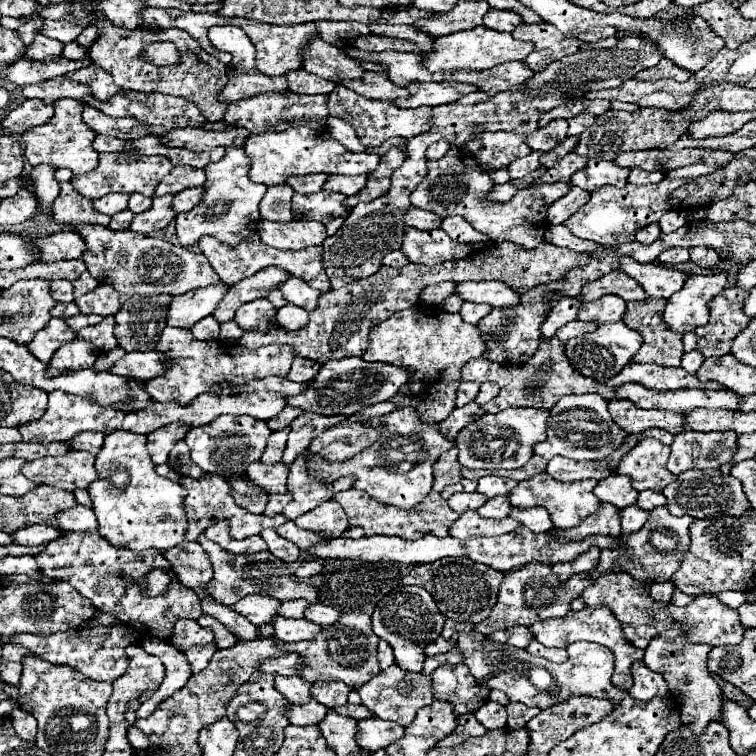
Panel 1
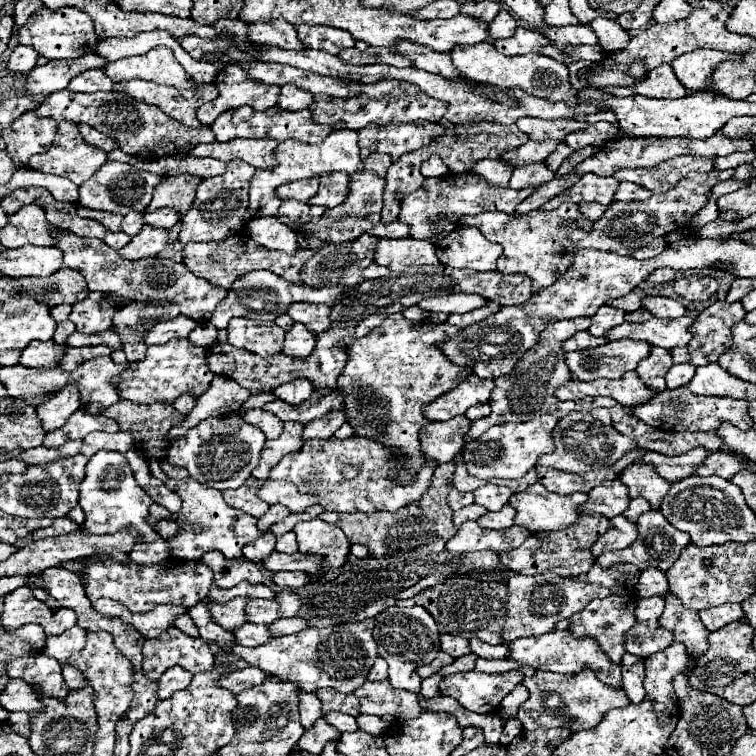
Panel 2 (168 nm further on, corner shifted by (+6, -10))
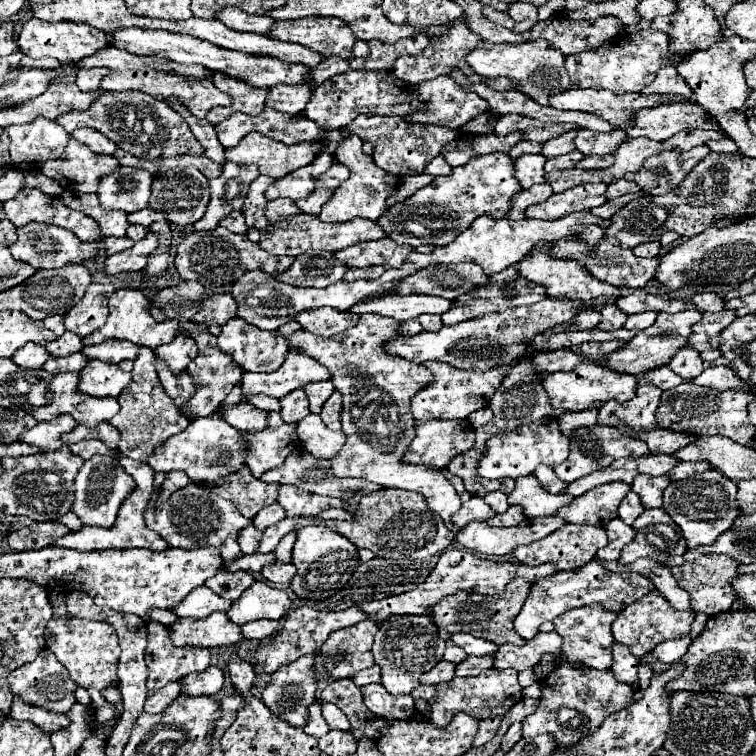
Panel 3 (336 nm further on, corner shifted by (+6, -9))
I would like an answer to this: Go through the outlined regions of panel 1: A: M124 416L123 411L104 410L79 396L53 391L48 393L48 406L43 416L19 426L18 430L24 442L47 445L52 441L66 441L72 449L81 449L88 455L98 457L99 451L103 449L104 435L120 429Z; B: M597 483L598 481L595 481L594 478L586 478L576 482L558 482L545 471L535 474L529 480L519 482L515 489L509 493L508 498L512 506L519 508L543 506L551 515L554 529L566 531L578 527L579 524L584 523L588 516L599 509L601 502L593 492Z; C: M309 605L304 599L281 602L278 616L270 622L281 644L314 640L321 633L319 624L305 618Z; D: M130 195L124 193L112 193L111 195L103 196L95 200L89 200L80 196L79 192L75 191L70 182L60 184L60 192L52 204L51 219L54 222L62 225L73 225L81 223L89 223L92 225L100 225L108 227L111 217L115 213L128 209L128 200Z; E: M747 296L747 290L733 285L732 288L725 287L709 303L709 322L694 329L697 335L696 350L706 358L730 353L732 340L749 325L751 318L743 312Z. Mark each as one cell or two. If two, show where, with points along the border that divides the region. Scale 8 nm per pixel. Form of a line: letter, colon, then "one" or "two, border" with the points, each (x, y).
A: two, border (103, 435), (99, 431), (81, 431), (67, 441)
B: one
C: two, border (278, 615), (280, 614), (288, 618), (304, 617)
D: two, border (92, 200), (92, 205), (95, 208), (110, 217)
E: one

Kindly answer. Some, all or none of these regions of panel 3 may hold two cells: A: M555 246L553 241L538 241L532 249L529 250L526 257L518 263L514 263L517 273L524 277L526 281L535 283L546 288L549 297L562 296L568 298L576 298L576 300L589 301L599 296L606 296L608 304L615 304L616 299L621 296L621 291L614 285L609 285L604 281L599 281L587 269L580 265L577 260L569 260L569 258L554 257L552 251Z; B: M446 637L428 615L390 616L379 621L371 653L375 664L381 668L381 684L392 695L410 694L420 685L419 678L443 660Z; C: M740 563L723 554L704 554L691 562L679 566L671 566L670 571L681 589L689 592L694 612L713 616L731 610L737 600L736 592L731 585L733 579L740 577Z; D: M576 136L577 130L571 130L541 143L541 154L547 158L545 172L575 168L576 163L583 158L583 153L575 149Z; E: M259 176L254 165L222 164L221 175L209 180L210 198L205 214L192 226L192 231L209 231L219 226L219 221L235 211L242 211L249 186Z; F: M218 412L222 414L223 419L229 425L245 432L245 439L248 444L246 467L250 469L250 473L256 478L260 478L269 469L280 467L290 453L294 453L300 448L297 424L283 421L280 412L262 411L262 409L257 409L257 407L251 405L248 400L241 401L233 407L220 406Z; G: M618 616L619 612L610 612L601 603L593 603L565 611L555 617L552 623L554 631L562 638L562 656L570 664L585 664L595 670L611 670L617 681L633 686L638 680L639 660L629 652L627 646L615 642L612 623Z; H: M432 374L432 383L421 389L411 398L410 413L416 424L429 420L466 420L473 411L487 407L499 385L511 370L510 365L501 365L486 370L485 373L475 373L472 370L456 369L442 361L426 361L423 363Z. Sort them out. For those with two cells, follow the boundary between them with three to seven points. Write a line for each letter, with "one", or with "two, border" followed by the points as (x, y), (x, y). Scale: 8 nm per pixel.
A: one
B: one
C: one
D: two, border (575, 149), (561, 154), (547, 158)
E: one
F: two, border (268, 412), (266, 424), (262, 429), (245, 432)
G: two, border (616, 642), (611, 647), (611, 669)
H: one

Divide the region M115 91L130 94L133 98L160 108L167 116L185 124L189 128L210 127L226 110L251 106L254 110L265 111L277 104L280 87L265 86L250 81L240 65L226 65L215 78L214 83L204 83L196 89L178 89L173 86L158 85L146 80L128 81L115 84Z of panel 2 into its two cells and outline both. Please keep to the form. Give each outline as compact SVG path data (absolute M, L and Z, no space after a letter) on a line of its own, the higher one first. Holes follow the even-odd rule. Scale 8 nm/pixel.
M226 65L215 78L217 98L204 102L197 109L196 116L203 127L210 127L226 110L251 106L254 110L265 111L277 104L280 87L265 86L250 81L240 65Z
M146 80L115 84L115 91L130 94L133 98L160 108L167 116L189 128L200 129L203 123L197 119L197 109L218 96L215 83L204 83L196 89L178 89L158 85Z

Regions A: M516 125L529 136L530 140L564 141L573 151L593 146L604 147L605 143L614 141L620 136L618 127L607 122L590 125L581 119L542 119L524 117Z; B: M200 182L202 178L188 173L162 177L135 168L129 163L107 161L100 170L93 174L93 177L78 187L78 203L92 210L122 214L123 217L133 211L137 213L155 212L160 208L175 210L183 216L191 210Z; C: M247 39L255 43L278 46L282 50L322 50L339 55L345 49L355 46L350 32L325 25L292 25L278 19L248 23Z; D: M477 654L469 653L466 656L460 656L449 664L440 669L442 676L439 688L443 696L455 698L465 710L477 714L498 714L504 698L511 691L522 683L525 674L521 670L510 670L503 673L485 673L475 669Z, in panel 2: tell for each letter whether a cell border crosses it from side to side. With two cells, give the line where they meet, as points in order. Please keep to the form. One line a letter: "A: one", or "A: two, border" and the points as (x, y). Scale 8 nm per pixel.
A: two, border (590, 125), (584, 129), (572, 131), (564, 140)
B: two, border (162, 177), (155, 186), (145, 211)
C: two, border (294, 25), (293, 28), (296, 35), (306, 48)
D: two, border (474, 669), (450, 673), (442, 677)

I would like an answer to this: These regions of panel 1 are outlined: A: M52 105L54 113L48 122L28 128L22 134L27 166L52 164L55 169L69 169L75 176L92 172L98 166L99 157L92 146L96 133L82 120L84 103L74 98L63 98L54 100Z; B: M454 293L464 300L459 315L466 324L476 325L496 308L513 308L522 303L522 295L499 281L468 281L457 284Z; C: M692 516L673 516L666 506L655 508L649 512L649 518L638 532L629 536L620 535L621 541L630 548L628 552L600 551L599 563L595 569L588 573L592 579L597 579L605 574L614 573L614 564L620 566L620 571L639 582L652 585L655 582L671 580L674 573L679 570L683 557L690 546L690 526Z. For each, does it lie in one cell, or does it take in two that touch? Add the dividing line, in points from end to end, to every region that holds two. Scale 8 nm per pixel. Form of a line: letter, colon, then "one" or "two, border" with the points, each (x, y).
A: one
B: two, border (465, 301), (488, 303), (494, 308)
C: one

